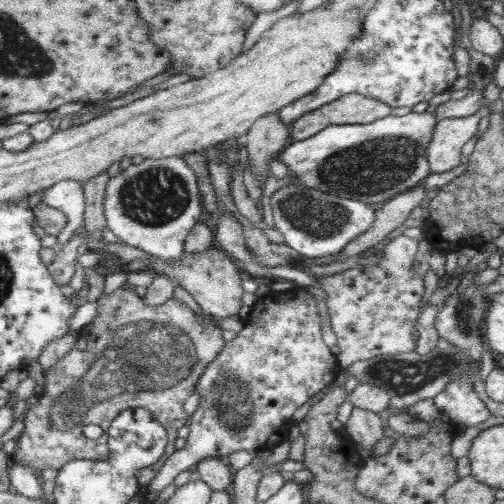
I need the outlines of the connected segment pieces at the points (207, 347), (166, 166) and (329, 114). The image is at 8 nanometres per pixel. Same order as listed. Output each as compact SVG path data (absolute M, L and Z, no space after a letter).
M127 287L115 290L96 300L97 313L93 320L78 332L76 345L44 373L45 389L37 384L34 393L40 394L38 404L28 406L23 413L25 429L16 438L17 447L11 455L11 462L21 462L35 470L54 468L58 470L72 460L102 461L110 455L107 430L113 418L126 409L142 407L148 409L166 429L167 445L163 455L153 465L141 470L139 484L150 485L159 474L168 457L176 450L174 442L178 430L189 420L184 412L184 402L196 390L196 383L224 347L222 330L216 326L207 313L197 315L179 299L170 298L162 306L148 306L144 298Z
M182 157L146 158L108 179L103 208L107 228L122 243L162 259L183 254L190 230L198 223L203 203L195 172Z
M350 93L303 114L292 125L292 138L301 141L330 125L369 123L392 114L392 107L363 94Z

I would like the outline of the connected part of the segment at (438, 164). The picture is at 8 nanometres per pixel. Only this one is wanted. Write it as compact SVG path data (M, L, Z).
M482 116L445 118L434 126L434 134L426 148L426 158L432 173L448 172L462 160L464 144L478 132Z

